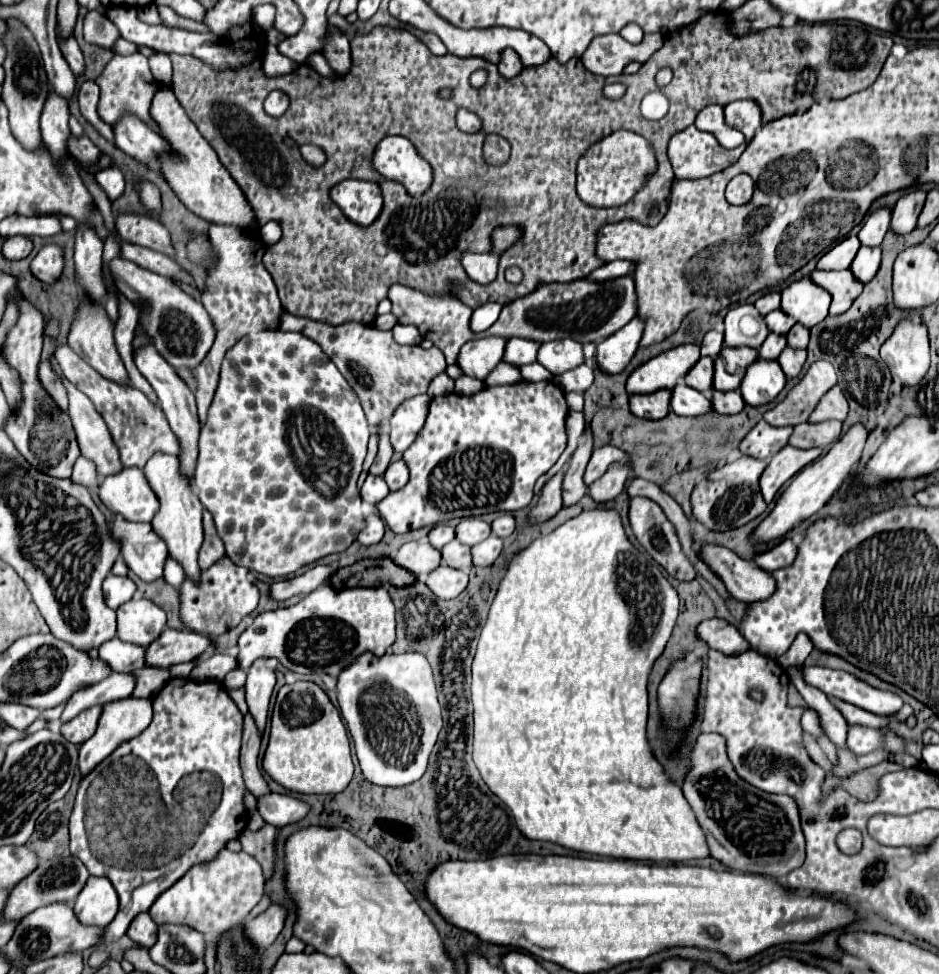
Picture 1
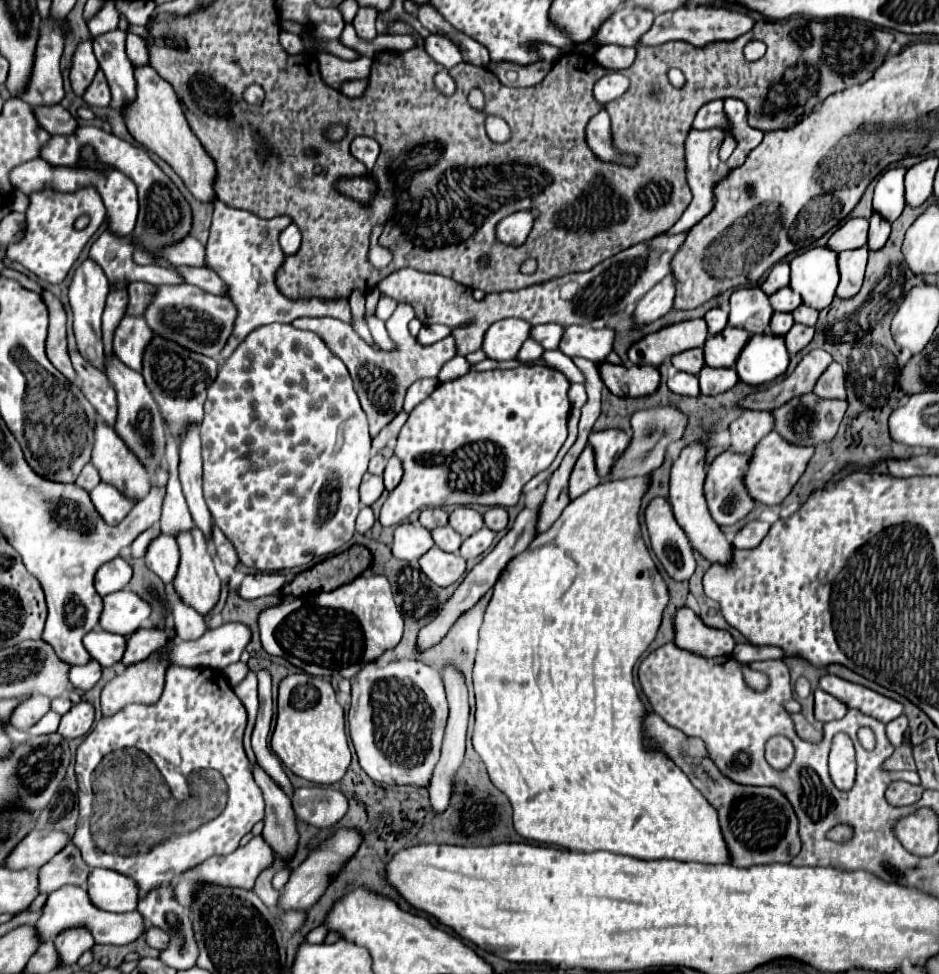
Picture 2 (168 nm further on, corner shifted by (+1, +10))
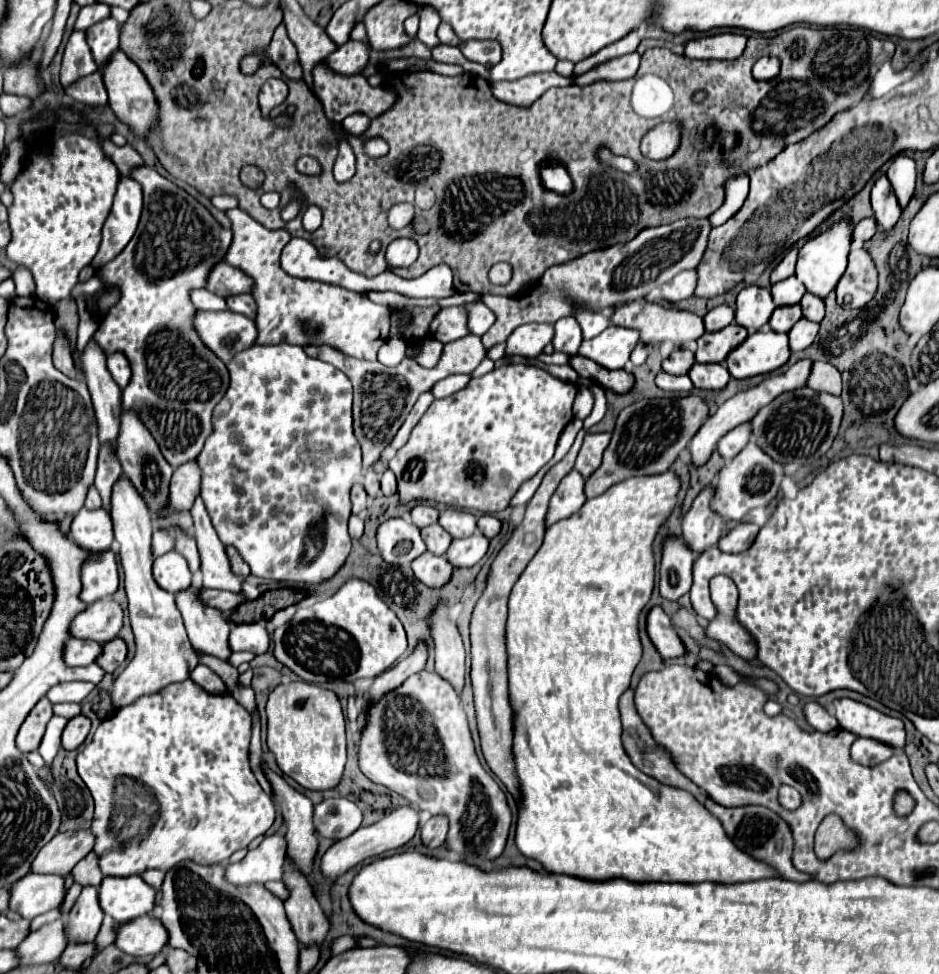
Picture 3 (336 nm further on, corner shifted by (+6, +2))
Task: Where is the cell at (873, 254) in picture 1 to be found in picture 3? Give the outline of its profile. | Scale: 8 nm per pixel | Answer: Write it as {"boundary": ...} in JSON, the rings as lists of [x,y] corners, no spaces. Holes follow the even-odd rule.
{"boundary":[[[880,175],[872,187],[872,207],[874,207],[874,217],[878,219],[878,225],[882,229],[892,229],[896,225],[902,207],[898,199],[894,199],[894,189],[890,187],[886,175]]]}

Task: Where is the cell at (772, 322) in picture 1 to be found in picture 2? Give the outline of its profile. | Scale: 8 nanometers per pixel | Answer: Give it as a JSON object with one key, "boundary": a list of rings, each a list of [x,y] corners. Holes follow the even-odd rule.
{"boundary":[[[789,287],[779,289],[779,291],[773,293],[769,299],[771,299],[771,307],[773,307],[775,313],[779,313],[779,311],[783,311],[783,313],[791,313],[791,311],[795,311],[795,307],[801,305],[799,295],[793,293]]]}

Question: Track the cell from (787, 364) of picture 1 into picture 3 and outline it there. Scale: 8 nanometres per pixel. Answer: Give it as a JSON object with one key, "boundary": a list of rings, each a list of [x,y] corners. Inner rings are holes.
{"boundary":[[[802,317],[790,329],[790,333],[788,333],[788,337],[790,337],[790,349],[792,351],[802,351],[802,349],[810,347],[812,341],[814,341],[814,337],[818,335],[818,329],[820,329],[820,323],[814,323],[814,321]]]}

